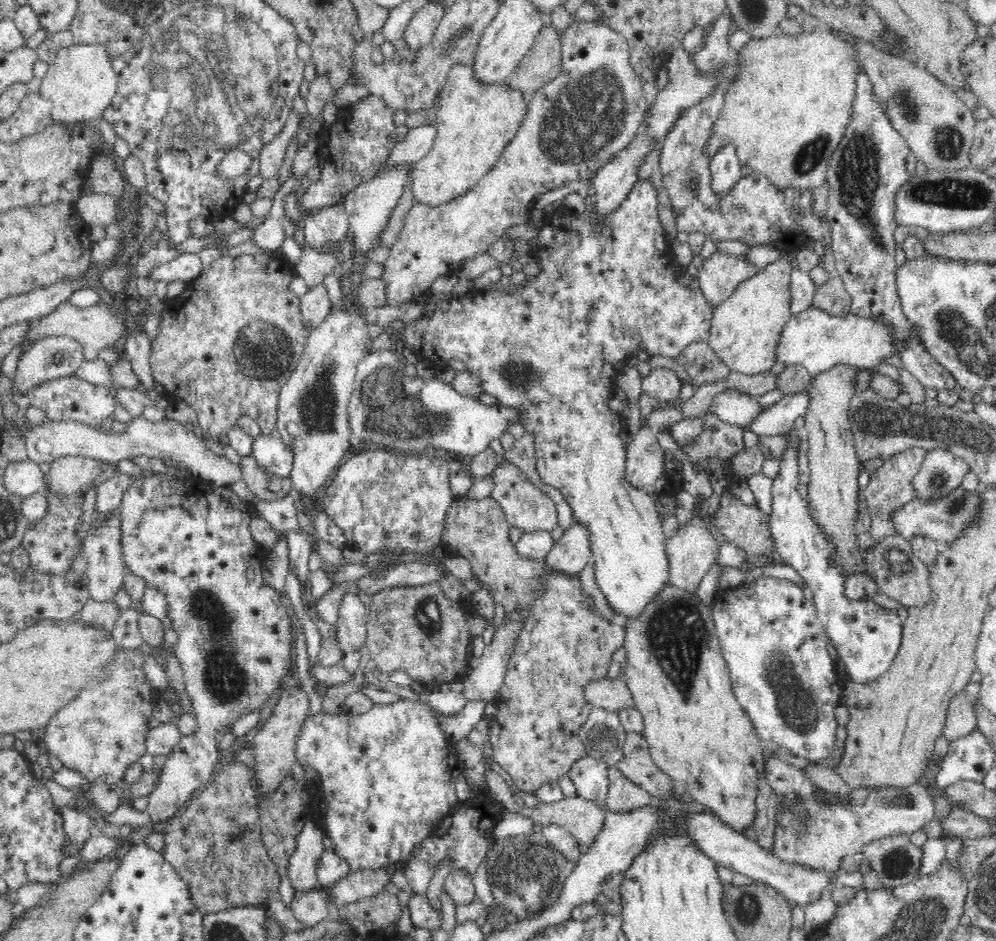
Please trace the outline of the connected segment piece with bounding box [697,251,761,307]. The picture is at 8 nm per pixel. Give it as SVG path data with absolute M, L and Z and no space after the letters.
M716 251L704 259L697 280L704 298L715 307L727 299L740 282L760 269L745 262L742 255Z

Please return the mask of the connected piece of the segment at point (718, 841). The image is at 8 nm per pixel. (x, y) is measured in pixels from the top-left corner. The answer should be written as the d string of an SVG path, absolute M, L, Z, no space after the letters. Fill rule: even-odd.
M710 812L693 813L684 818L680 822L680 827L688 829L688 833L692 834L692 839L700 845L700 849L712 859L716 860L717 865L728 867L739 875L752 878L757 883L768 886L784 899L788 899L792 905L799 907L809 906L811 903L822 898L824 887L830 886L832 881L837 886L843 886L846 889L855 888L863 885L865 869L858 872L829 872L829 870L817 870L816 868L808 868L794 863L788 863L778 858L772 851L765 849L754 840L746 838L743 832L736 831L730 825L727 825L718 818L718 816Z

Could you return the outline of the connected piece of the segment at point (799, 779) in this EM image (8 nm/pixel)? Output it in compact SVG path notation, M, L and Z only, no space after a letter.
M770 758L765 761L766 777L777 795L796 793L806 784L806 777L798 768L786 764L784 760Z

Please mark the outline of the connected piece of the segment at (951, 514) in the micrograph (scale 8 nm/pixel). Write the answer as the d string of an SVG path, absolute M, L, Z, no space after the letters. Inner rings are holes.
M963 484L956 490L946 494L939 500L918 500L916 498L905 502L902 506L889 512L889 519L892 521L894 531L906 540L912 540L917 535L932 538L938 542L950 542L960 536L962 528L972 522L973 514L977 511L979 489L967 489Z

